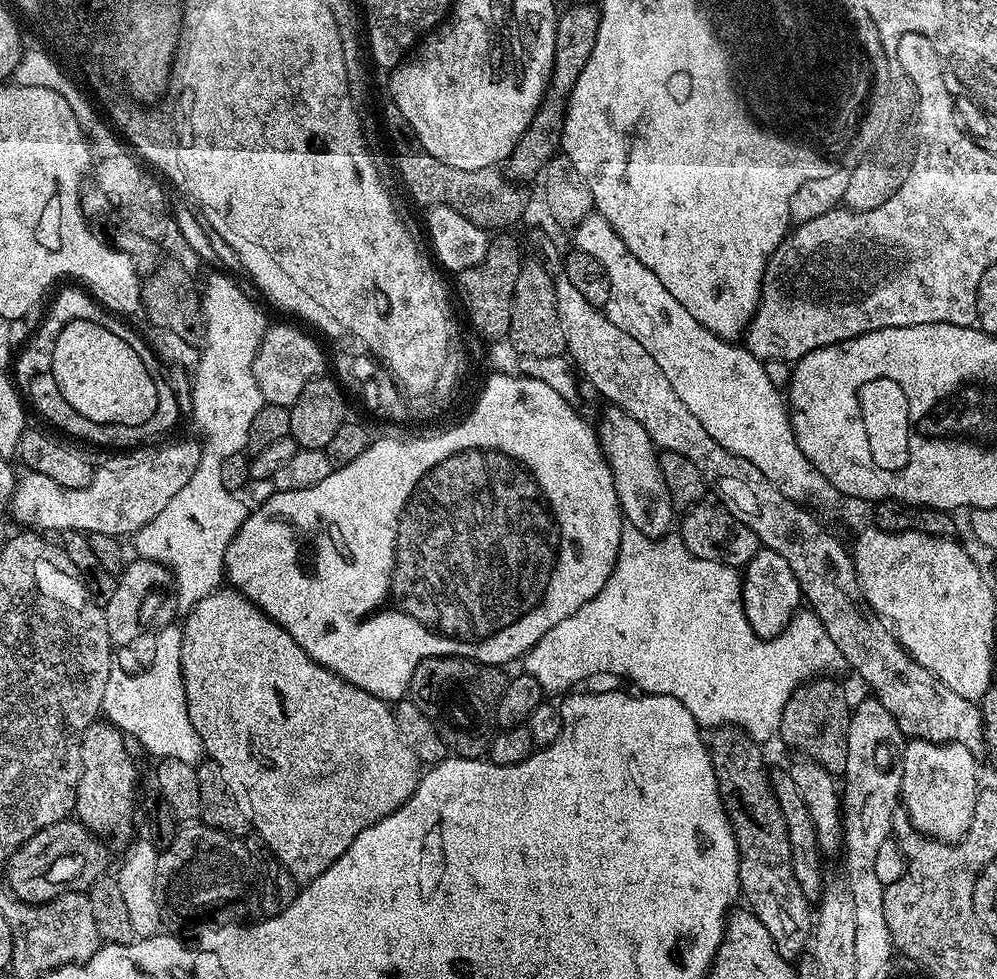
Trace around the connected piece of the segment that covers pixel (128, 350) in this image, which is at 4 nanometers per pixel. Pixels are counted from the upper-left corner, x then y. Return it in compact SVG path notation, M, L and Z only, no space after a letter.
M70 322L62 334L58 334L58 342L54 342L54 362L52 363L52 377L58 382L58 390L62 398L82 418L90 418L92 423L101 426L106 424L125 424L133 428L144 424L154 414L157 406L158 393L155 390L154 381L146 370L144 360L138 358L134 346L129 346L114 334L112 328L98 326L98 322Z

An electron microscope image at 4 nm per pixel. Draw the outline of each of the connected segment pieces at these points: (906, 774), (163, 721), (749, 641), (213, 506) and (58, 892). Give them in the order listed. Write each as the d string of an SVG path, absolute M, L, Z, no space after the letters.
M909 739L903 745L902 759L900 762L900 799L902 806L908 812L908 820L912 824L913 828L918 829L923 836L928 836L930 839L936 839L940 841L960 841L968 833L968 827L970 822L974 818L974 806L976 805L976 794L978 791L978 785L976 785L976 760L977 757L967 749L966 746L960 744L935 744L934 741L928 741L926 739Z
M171 622L156 631L153 638L141 632L132 642L113 651L101 711L109 723L125 735L134 736L154 759L177 758L194 766L206 753L194 724L190 722L186 702L181 672L183 627Z
M626 526L620 535L618 558L610 578L606 578L606 586L602 586L602 590L597 596L590 598L590 602L586 602L586 606L574 610L574 614L570 614L562 622L558 622L558 626L554 626L554 630L546 630L544 637L522 657L522 665L524 664L522 672L523 675L534 678L534 682L538 682L538 686L542 686L545 694L552 694L552 692L564 694L583 685L584 680L590 674L613 672L620 676L621 681L628 683L629 680L630 683L637 684L640 687L637 689L641 693L678 698L678 702L682 702L682 706L686 706L686 710L690 710L690 714L696 719L696 723L700 725L701 729L711 730L725 726L741 728L752 740L765 742L764 740L770 739L771 736L775 737L779 733L782 710L786 706L790 694L794 694L794 690L799 684L803 684L806 680L823 677L825 674L836 674L836 671L842 668L839 659L836 659L837 661L828 660L831 656L836 659L840 656L840 651L838 646L834 646L834 638L830 638L830 634L826 634L826 626L822 626L822 622L816 617L815 612L811 610L797 611L792 621L778 635L761 638L753 632L752 625L748 623L744 613L742 576L737 569L728 564L718 566L715 560L703 560L692 556L690 550L686 550L679 535L669 534L663 538L653 538L642 534L637 528Z
M247 291L242 294L242 320L236 318L240 316L234 316L230 328L226 328L224 346L206 348L210 370L197 369L192 380L192 416L204 435L198 470L194 470L194 478L170 498L162 514L134 534L135 555L141 560L164 564L174 584L176 580L174 595L180 610L194 607L221 587L226 576L226 552L246 515L241 497L226 490L222 482L222 462L230 458L230 454L247 449L250 422L254 422L254 414L258 414L266 402L262 390L258 390L258 382L254 382L254 358L270 320L264 317L263 310Z
M59 820L30 837L3 865L2 872L15 899L25 904L45 904L70 891L87 892L98 878L106 875L109 871L107 846L79 820Z

